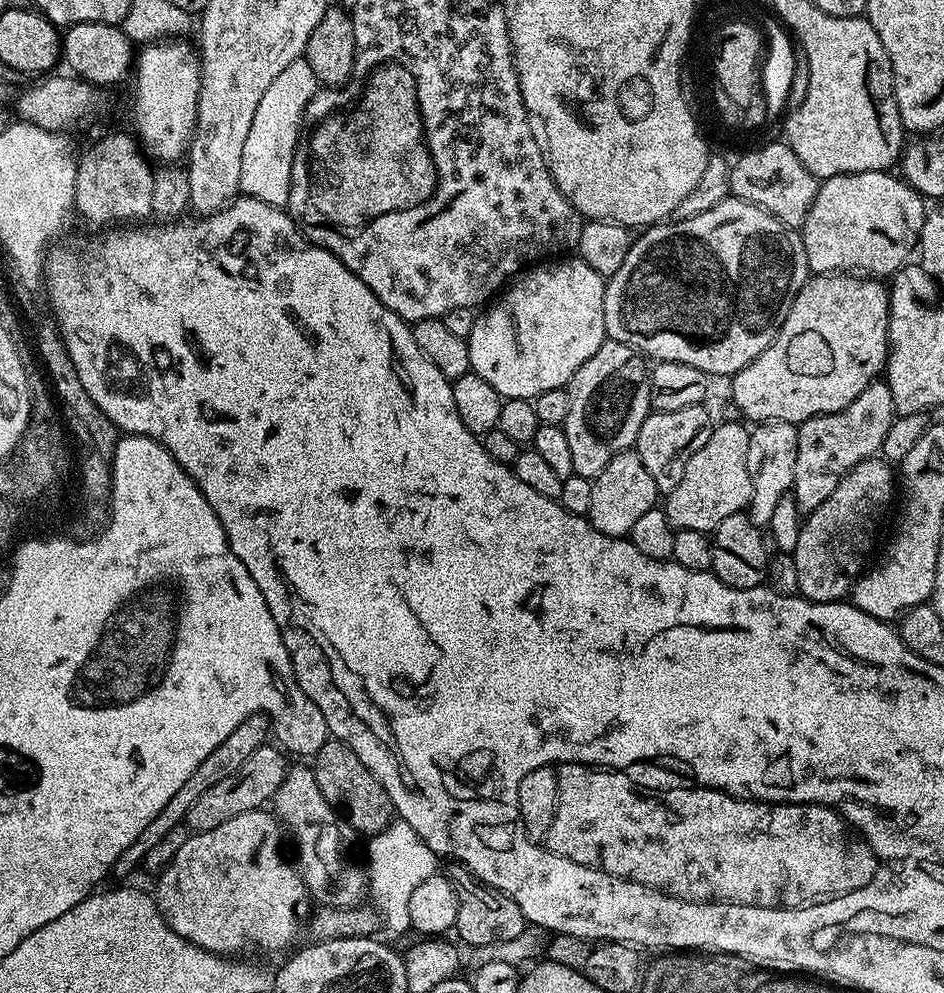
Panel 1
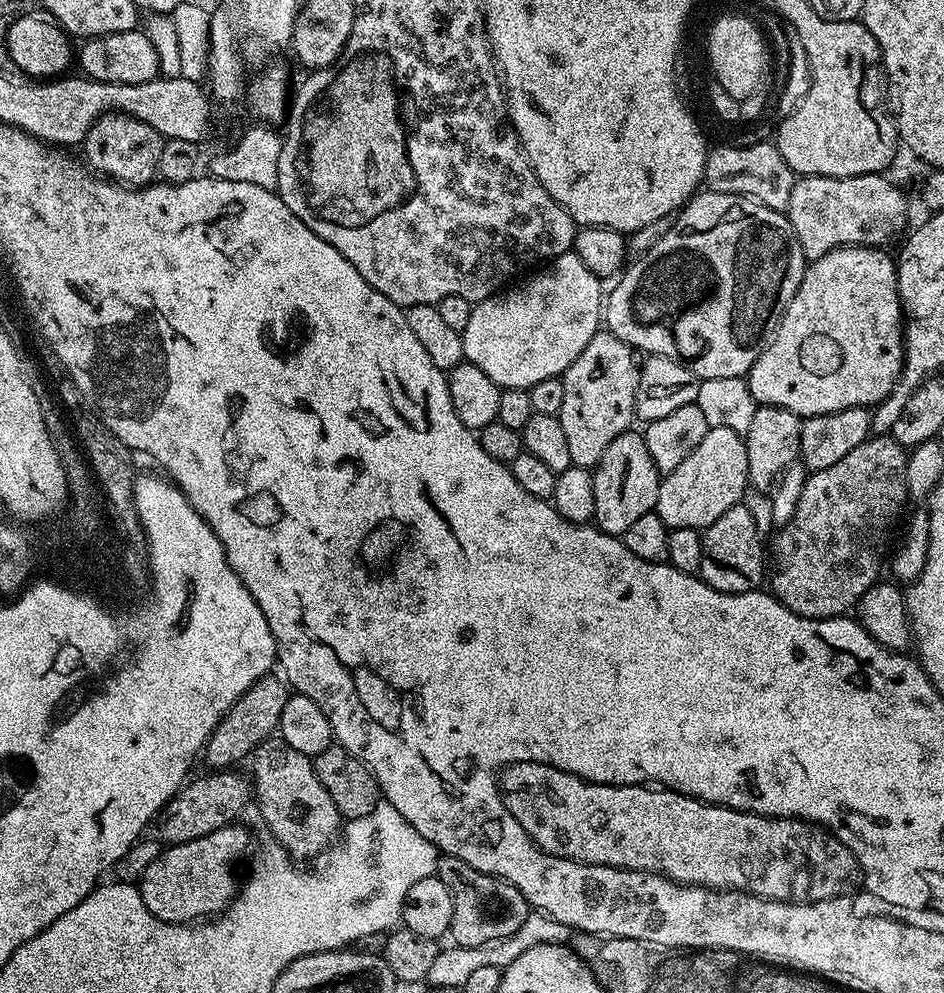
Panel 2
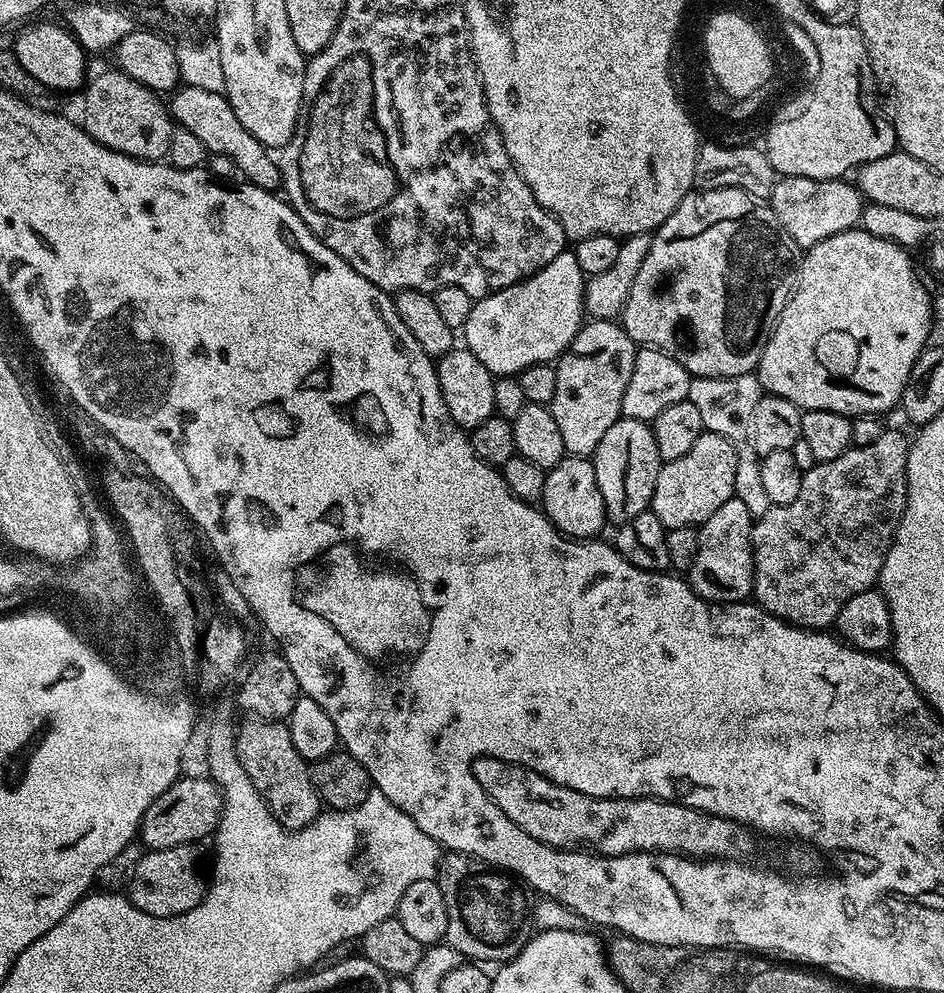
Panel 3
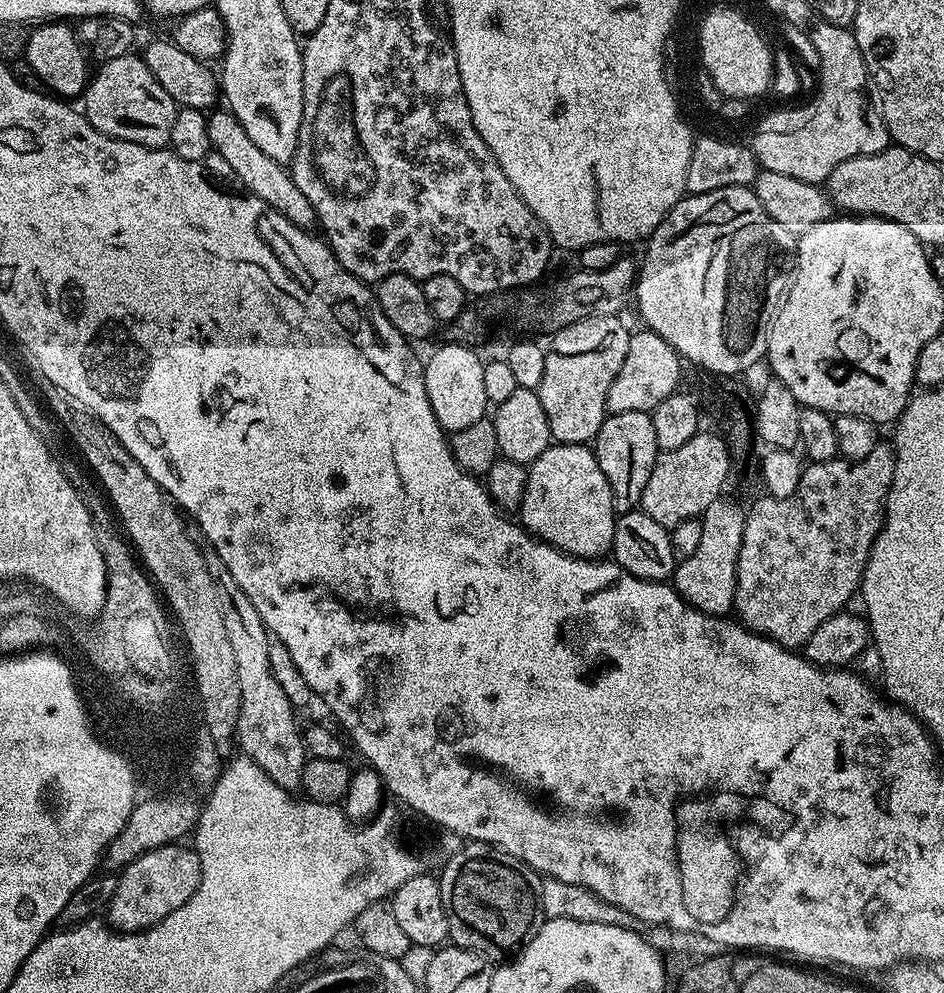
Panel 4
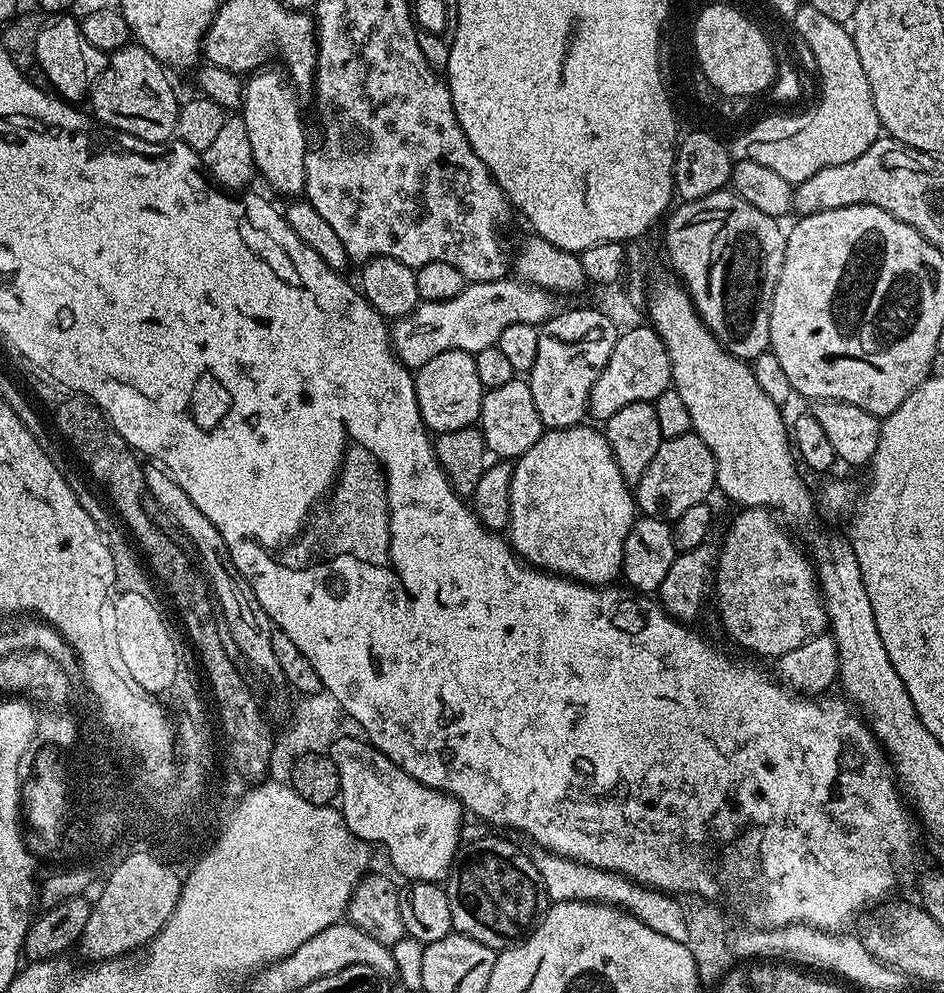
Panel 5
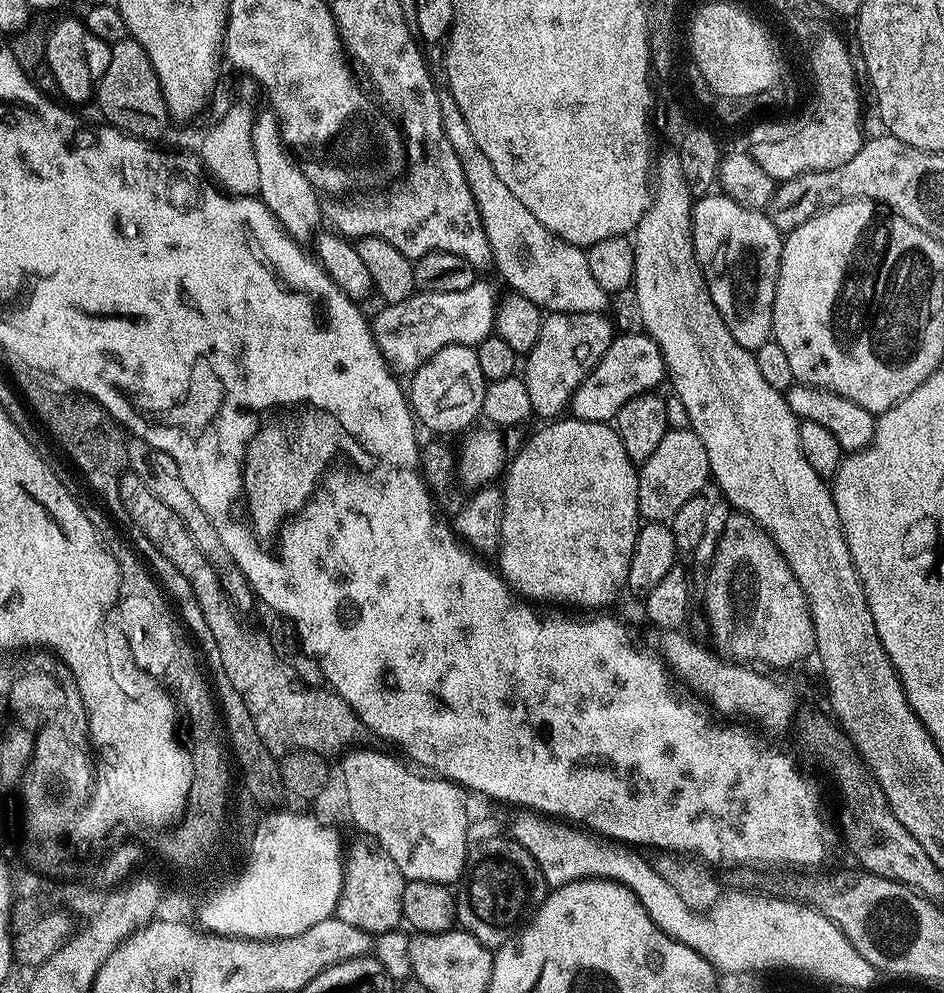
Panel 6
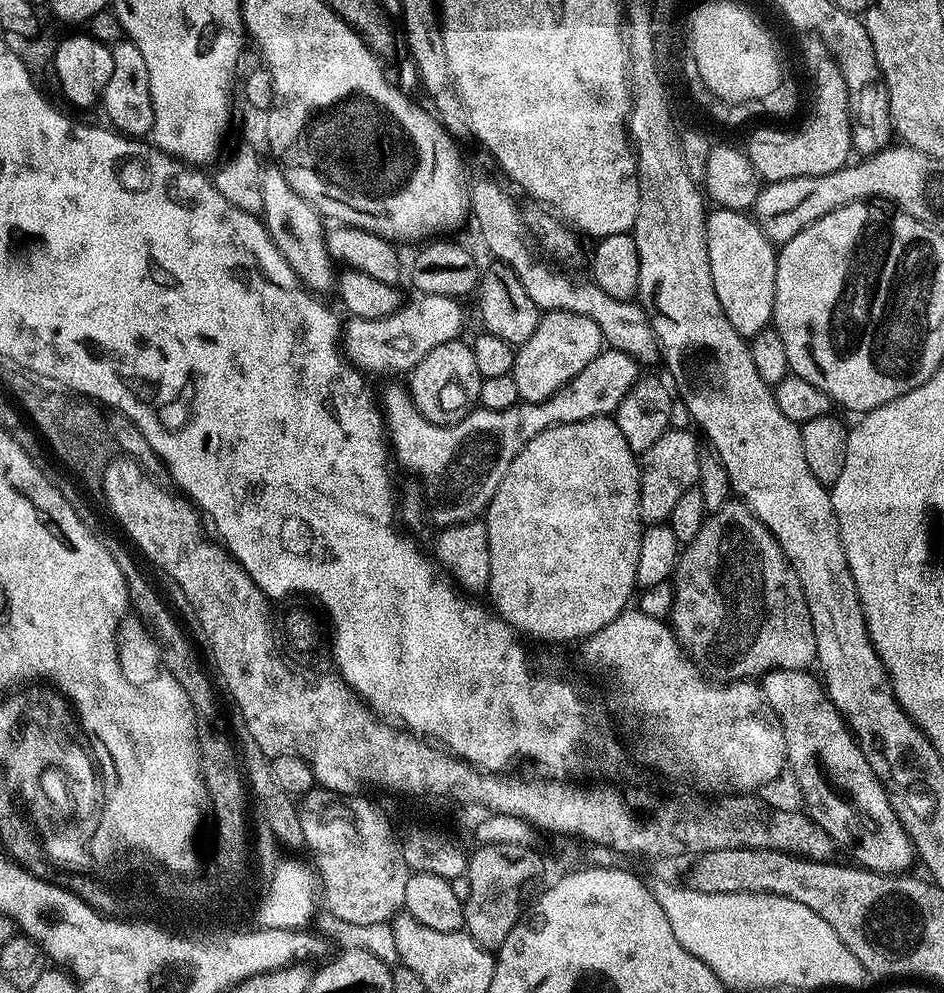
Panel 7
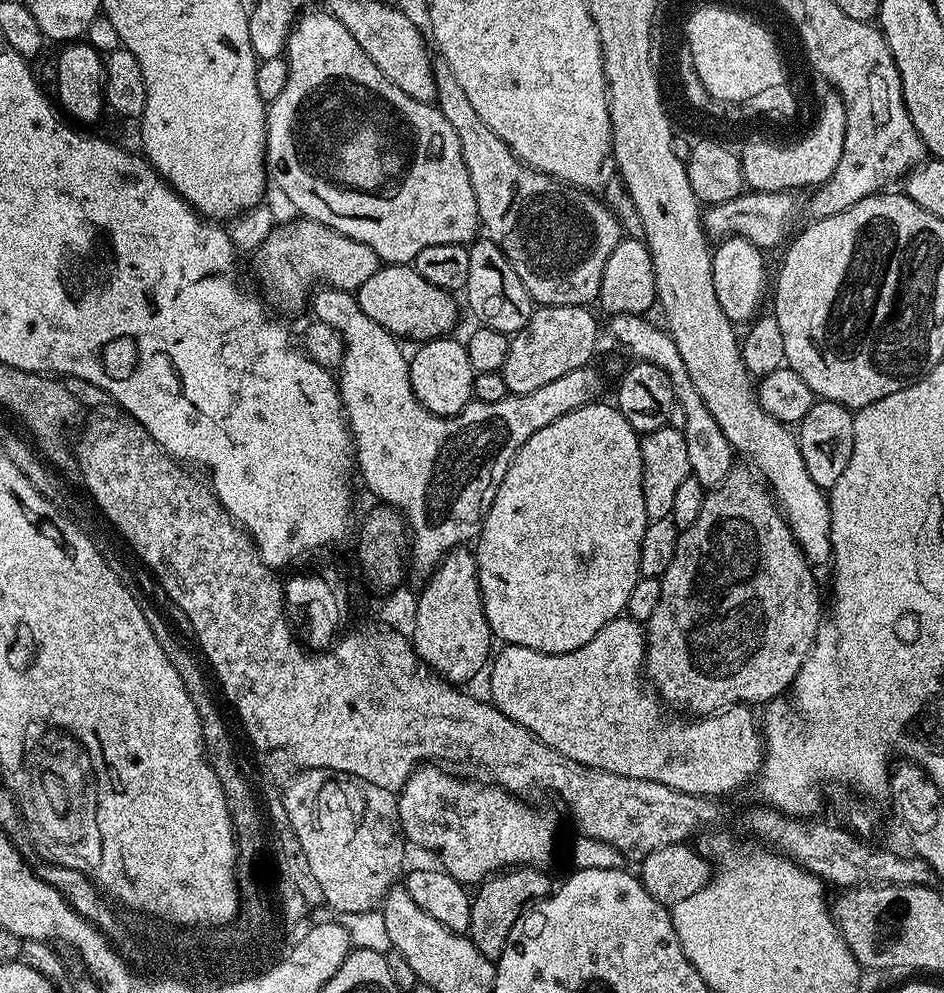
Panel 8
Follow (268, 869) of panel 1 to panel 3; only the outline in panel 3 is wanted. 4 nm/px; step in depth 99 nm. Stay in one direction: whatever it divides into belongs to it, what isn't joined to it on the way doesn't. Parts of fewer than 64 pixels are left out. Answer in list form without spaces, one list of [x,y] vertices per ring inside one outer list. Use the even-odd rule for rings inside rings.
[[[183,844],[182,846],[154,848],[145,851],[127,886],[132,904],[138,906],[138,910],[151,916],[177,916],[198,906],[204,899],[206,891],[206,872],[205,869],[204,872],[200,869],[200,856],[196,850],[198,850],[196,844]]]

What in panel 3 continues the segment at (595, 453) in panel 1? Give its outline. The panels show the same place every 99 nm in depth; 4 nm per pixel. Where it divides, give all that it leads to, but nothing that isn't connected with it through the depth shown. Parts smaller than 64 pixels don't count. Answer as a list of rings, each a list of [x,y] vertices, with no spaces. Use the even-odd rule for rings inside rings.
[[[589,319],[580,325],[568,351],[555,361],[554,398],[550,407],[567,455],[591,457],[606,430],[622,418],[622,394],[626,394],[637,351],[638,345],[616,320]]]

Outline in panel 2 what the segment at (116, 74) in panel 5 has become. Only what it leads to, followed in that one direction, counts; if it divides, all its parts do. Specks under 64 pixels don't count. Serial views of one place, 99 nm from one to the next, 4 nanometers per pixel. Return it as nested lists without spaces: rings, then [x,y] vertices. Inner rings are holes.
[[[107,112],[96,119],[94,126],[90,126],[82,145],[83,159],[93,173],[115,183],[143,186],[153,183],[157,175],[156,167],[158,158],[162,158],[164,141],[165,137],[160,136],[154,126],[146,126],[146,122],[124,112]]]

